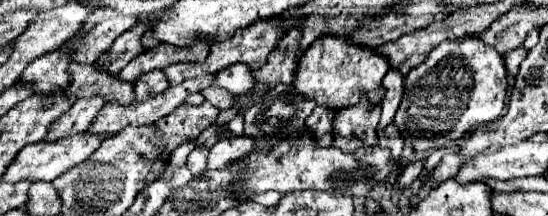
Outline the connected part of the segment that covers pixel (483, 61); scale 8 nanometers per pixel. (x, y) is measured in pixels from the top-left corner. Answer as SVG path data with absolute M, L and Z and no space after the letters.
M476 34L460 40L446 40L430 52L424 64L416 66L406 76L402 104L396 112L394 122L400 128L404 138L418 140L418 138L434 138L438 134L444 134L456 140L480 124L498 120L506 106L506 90L508 90L508 70L506 70L504 56L500 56L500 52L488 48L488 44L484 44L484 40L480 40L480 36Z

